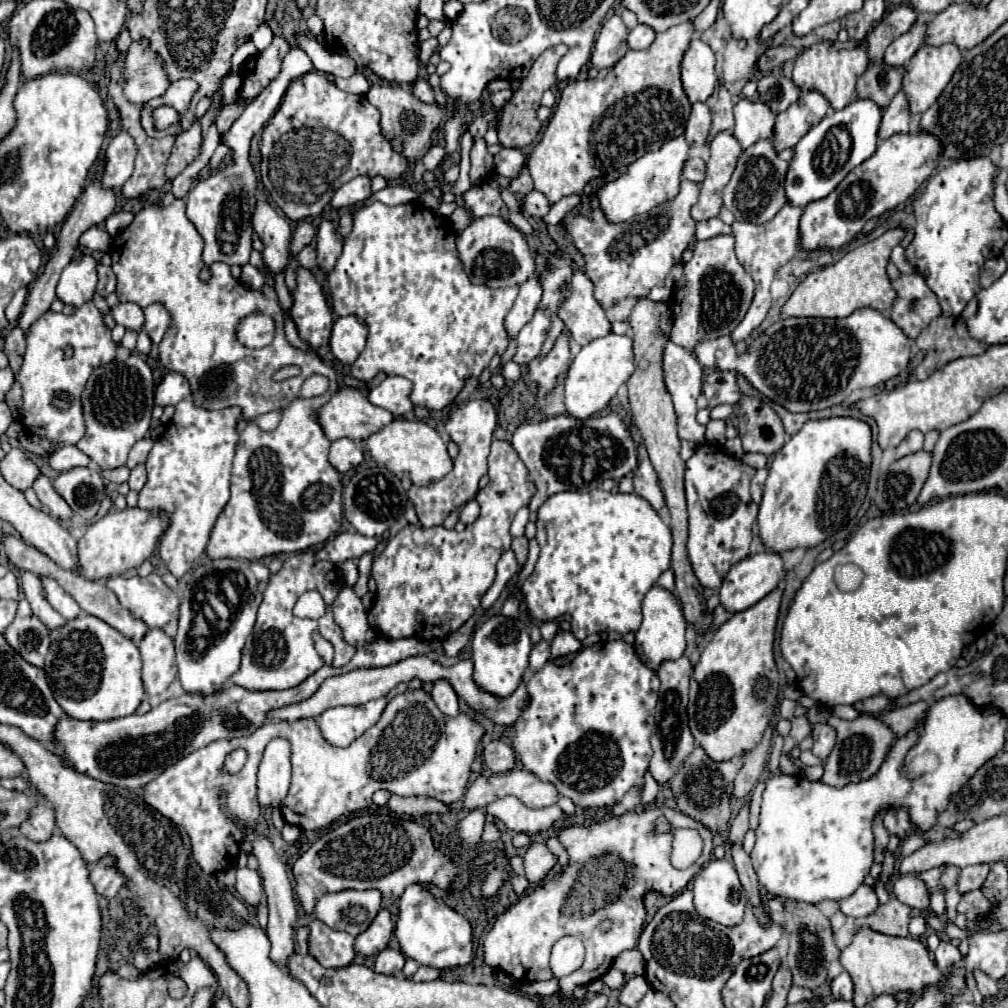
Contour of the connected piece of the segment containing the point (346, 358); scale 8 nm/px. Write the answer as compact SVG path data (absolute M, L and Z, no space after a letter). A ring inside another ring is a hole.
M354 315L338 317L330 335L332 355L342 363L354 363L356 357L364 351L368 339L368 327L360 323Z

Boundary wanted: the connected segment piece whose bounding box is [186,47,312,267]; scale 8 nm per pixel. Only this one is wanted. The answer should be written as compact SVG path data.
M292 47L288 51L288 55L282 61L282 71L280 77L276 77L254 101L252 105L248 105L244 109L244 113L234 121L234 125L230 127L230 131L224 135L226 137L226 145L230 147L230 155L232 155L232 163L226 165L224 169L218 169L214 173L210 173L208 177L200 179L188 193L186 199L186 215L188 219L194 223L194 227L198 229L198 233L204 239L204 263L212 265L216 261L228 263L228 265L246 265L252 253L252 213L254 213L254 205L256 205L256 193L258 193L258 185L256 185L256 173L254 167L250 163L250 141L254 137L256 131L260 131L264 127L264 123L272 117L272 113L276 111L276 107L282 101L282 95L286 93L286 87L292 79L306 75L312 71L312 61L310 57L298 49Z

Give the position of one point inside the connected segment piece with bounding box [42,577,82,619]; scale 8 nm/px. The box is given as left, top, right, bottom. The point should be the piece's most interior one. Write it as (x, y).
(59, 599)

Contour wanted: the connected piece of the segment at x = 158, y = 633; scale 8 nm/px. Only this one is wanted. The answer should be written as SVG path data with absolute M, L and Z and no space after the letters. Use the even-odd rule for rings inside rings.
M150 629L138 643L142 655L142 681L148 695L160 695L178 677L174 641L162 629Z

